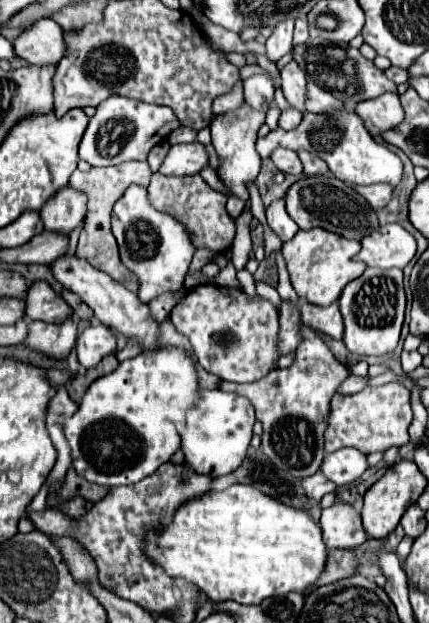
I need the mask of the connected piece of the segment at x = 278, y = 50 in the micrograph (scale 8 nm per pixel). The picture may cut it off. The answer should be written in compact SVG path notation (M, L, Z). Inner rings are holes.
M282 22L282 26L276 26L272 30L272 36L266 40L266 58L270 62L278 62L284 54L290 54L292 30L294 30L294 22Z

